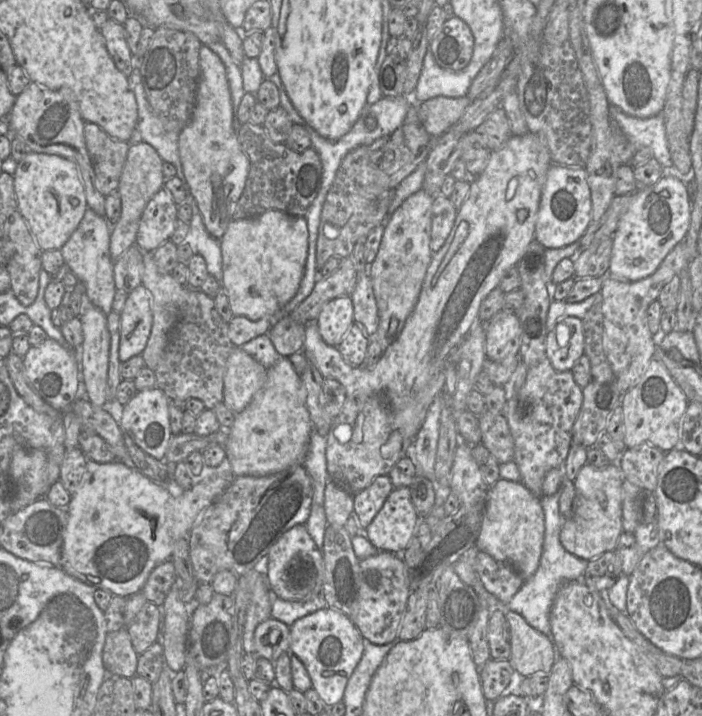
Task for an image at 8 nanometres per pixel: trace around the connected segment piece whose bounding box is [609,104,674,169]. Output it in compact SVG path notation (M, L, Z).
M610 104L611 118L619 125L628 140L636 149L649 147L664 169L674 166L666 137L662 113L649 118L638 118L624 113L620 108Z

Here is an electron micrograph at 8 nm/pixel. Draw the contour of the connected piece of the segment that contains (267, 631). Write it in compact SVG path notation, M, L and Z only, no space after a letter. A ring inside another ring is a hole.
M271 617L256 627L254 644L257 657L275 662L282 653L289 651L290 627Z

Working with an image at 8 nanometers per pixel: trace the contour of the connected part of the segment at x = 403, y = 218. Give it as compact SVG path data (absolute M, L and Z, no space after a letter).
M421 189L397 208L385 226L376 258L368 266L379 315L377 332L371 338L379 343L383 353L399 337L412 313L432 261L430 240L433 198Z

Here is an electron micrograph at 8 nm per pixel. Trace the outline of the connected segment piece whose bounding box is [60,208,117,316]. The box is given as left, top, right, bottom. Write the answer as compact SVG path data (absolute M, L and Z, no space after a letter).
M87 208L78 227L60 249L65 264L84 284L88 299L106 316L112 311L117 290L113 275L114 262L110 256L111 227L104 217Z

